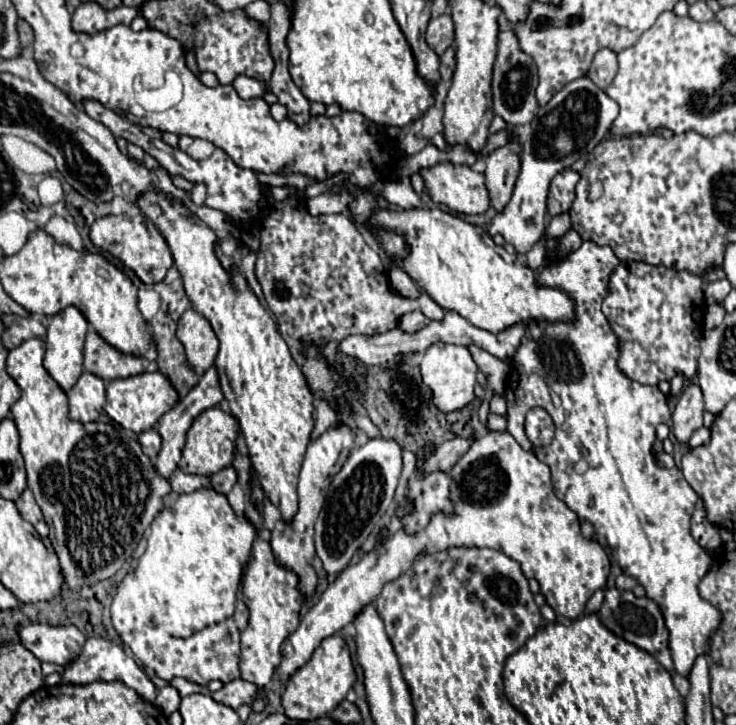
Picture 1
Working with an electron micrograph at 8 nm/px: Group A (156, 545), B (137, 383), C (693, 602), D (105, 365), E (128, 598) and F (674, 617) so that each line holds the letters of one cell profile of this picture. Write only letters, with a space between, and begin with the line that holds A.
A E
B
C F
D

